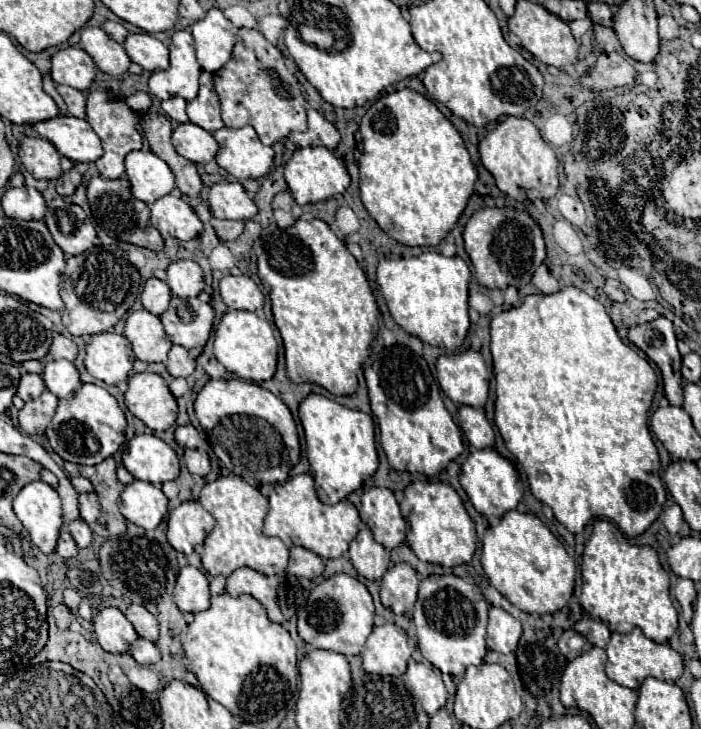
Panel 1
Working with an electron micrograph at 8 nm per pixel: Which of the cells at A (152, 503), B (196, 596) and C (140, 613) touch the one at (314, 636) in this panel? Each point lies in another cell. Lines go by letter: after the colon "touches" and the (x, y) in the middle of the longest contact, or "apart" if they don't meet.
A: apart
B: apart
C: apart

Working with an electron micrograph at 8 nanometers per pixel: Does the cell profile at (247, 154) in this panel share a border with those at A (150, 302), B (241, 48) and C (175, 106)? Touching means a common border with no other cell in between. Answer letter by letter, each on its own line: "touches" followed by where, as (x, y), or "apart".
A: apart
B: touches (254, 130)
C: apart

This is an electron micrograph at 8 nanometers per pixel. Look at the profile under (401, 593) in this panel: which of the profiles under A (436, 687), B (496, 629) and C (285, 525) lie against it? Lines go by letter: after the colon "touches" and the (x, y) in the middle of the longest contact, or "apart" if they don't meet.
A: apart
B: apart
C: apart

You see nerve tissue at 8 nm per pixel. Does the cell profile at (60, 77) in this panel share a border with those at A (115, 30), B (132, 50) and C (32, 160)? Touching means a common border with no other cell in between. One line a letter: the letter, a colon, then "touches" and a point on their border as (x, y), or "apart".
A: apart
B: apart
C: apart

